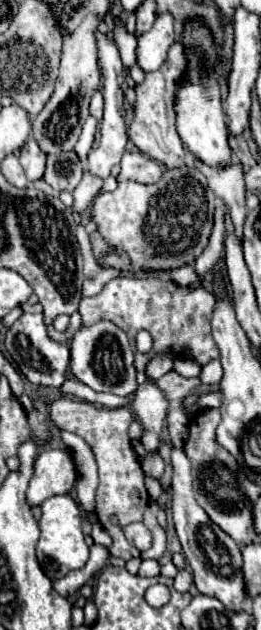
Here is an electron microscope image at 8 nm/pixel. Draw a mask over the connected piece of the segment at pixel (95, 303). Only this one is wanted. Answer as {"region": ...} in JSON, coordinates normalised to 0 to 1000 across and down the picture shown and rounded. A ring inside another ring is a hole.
{"region":[[[448,440],[425,443],[379,468],[318,471],[303,497],[318,506],[318,519],[341,519],[395,506],[464,519],[487,529],[494,544],[510,551],[517,586],[548,589],[556,579],[579,573],[579,567],[617,560],[663,560],[663,563],[686,560],[693,567],[732,570],[770,583],[816,570],[839,570],[839,551],[808,535],[808,503],[824,484],[831,471],[793,465],[778,456],[693,456],[670,446],[632,446],[594,440],[571,443]],[[533,522],[563,522],[579,535],[602,538],[602,548],[586,551],[579,563],[548,563],[517,554],[517,532]]]}

